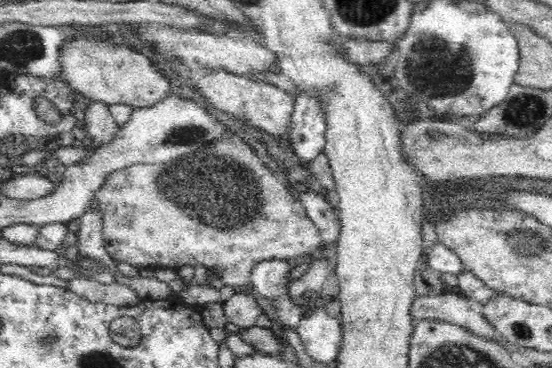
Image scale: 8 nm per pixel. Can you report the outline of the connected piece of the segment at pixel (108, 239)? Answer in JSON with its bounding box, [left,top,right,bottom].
[88,133,324,296]

